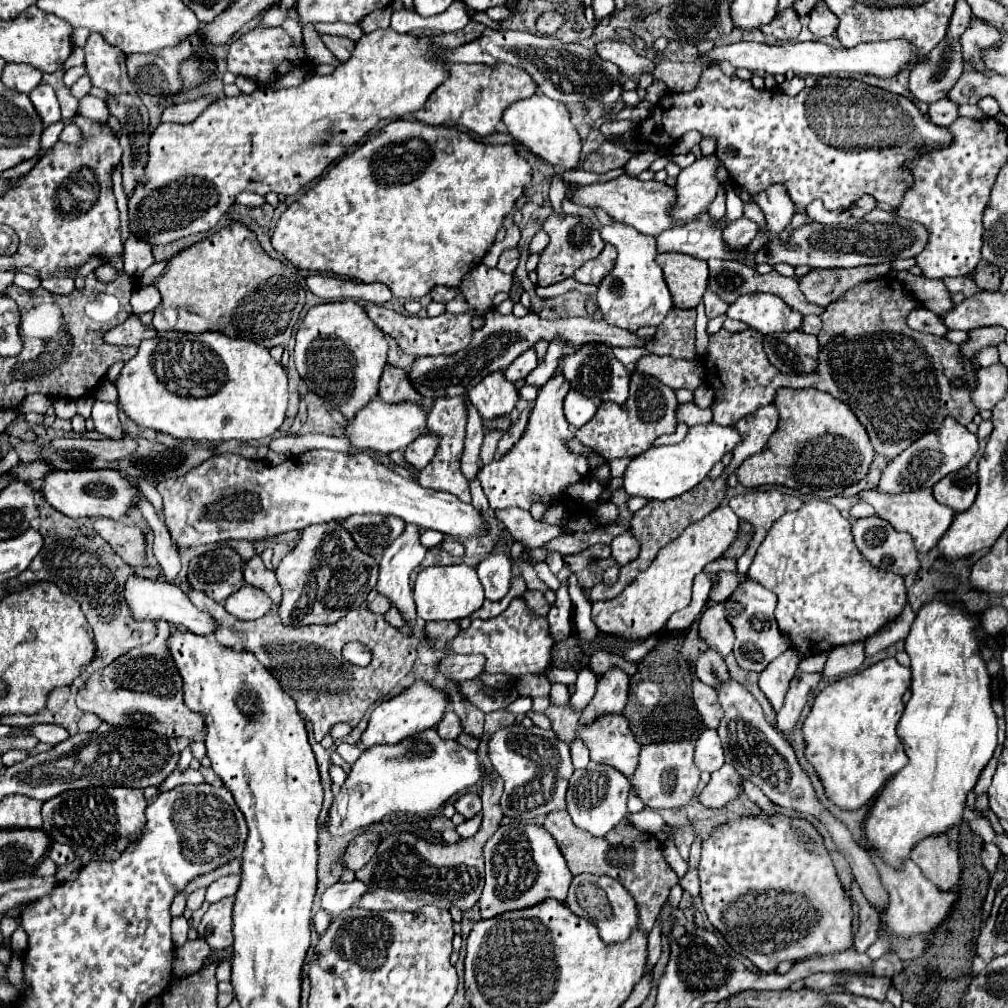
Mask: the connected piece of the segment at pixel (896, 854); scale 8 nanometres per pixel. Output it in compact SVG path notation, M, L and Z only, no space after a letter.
M937 591L935 597L917 611L905 639L913 677L909 687L911 699L899 719L897 735L905 745L909 763L887 781L865 821L867 845L889 861L889 865L899 865L901 859L909 857L909 851L925 835L945 833L949 827L961 823L967 793L975 787L981 769L993 757L997 747L997 715L991 707L991 675L981 657L981 641L977 637L979 619L971 619L965 611L947 603L945 597L947 593Z

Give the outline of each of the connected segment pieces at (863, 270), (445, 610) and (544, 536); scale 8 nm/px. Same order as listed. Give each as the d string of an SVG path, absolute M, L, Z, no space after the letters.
M889 263L879 265L859 265L851 269L811 269L807 275L799 277L799 289L809 303L827 307L833 299L839 299L849 287L855 287L863 279L877 279L889 273Z
M459 563L459 565L447 565L447 567L423 567L417 573L413 597L417 605L417 617L423 621L441 621L441 619L463 619L477 611L485 597L483 587L479 583L479 577L473 567Z
M513 507L501 509L495 511L495 517L505 525L505 529L513 535L513 539L523 543L527 549L539 547L563 533L561 527L535 521L531 513L523 509L513 509Z

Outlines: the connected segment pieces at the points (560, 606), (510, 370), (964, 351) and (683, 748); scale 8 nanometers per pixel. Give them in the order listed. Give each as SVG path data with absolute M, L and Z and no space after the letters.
M563 567L561 571L559 571L559 581L563 583L561 585L561 589L555 593L557 595L557 601L555 601L555 605L551 605L551 611L549 611L549 625L551 625L551 633L553 633L553 637L557 639L557 641L563 641L563 639L567 639L569 635L571 635L571 629L573 629L573 603L571 603L571 599L569 599L569 593L567 593L567 585L565 585L565 581L567 581L567 577L571 575L571 571L567 569L567 567Z
M529 349L525 351L523 355L519 355L507 369L505 369L505 377L515 383L519 379L525 379L533 369L537 367L537 353L535 349Z
M980 327L969 330L967 333L967 341L963 345L959 345L959 351L965 359L975 359L977 351L985 349L985 347L991 347L991 345L999 345L1005 341L1005 335L1007 331L1003 327Z
M691 741L643 745L639 755L639 767L631 777L635 795L651 809L685 807L697 795L697 785L699 785L699 769L691 761L693 751L695 751L695 745Z

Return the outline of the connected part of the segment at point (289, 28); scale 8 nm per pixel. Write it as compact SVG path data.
M287 18L282 27L287 31L288 35L297 43L297 45L303 44L303 34L302 26L299 25L296 21Z

